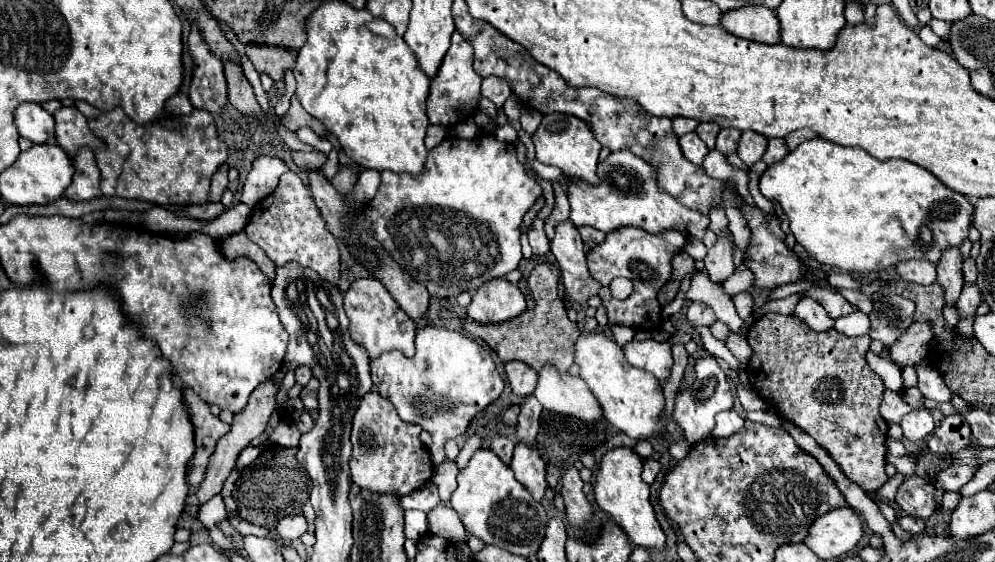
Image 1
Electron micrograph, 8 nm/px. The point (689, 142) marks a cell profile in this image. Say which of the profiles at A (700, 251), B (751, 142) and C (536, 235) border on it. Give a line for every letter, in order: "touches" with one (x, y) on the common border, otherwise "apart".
A: apart
B: apart
C: apart

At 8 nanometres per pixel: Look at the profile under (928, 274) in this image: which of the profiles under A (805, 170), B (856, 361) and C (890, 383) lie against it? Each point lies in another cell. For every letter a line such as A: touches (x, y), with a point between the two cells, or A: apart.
A: touches (916, 258)
B: apart
C: apart

